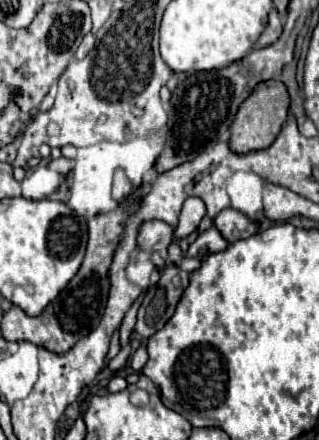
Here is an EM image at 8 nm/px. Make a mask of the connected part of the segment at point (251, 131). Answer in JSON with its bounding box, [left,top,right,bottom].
[230,80,290,154]

